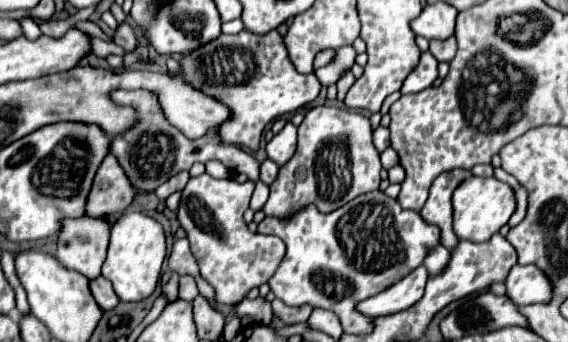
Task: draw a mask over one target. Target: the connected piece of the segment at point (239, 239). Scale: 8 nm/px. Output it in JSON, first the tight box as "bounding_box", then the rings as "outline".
{"bounding_box":[178,174,286,306],"outline":[[[202,174],[198,178],[190,178],[186,188],[182,190],[182,200],[178,208],[178,222],[186,230],[188,240],[190,240],[190,250],[198,262],[200,274],[214,286],[216,290],[216,300],[232,306],[240,300],[246,298],[246,294],[264,282],[272,278],[272,274],[277,270],[280,262],[286,254],[286,246],[282,244],[280,238],[276,236],[262,236],[262,234],[252,234],[244,222],[244,212],[248,210],[250,196],[254,192],[254,182],[234,182],[234,180],[216,180],[210,174]]]}

